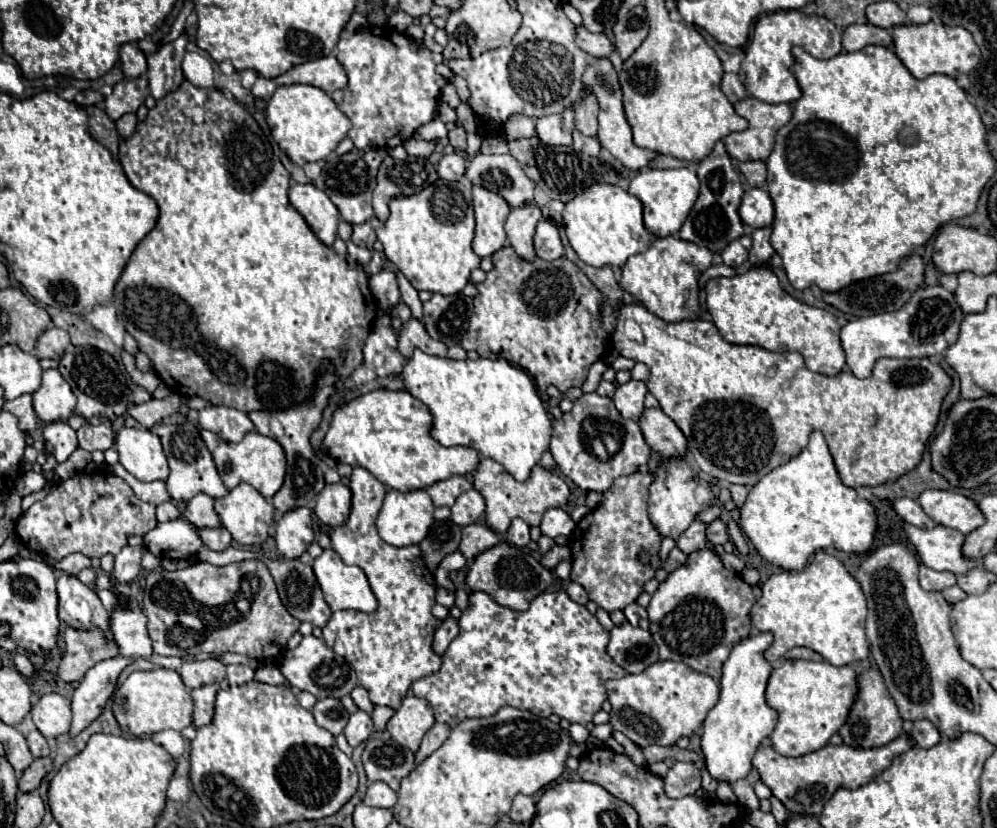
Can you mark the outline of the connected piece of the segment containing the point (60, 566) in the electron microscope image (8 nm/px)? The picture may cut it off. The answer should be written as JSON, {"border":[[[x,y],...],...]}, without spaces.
{"border":[[[73,552],[71,556],[63,558],[61,562],[55,562],[55,560],[51,560],[51,562],[57,566],[57,570],[61,570],[65,574],[73,574],[73,576],[77,576],[79,570],[91,566],[91,558],[87,558],[87,556],[79,554],[79,552]]]}

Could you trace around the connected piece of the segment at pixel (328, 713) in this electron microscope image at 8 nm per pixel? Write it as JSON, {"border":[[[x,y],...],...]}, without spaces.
{"border":[[[323,698],[323,700],[317,700],[317,704],[313,706],[313,716],[315,716],[315,722],[329,730],[333,736],[341,734],[343,728],[347,726],[347,716],[349,712],[343,708],[343,704],[337,700],[337,698]]]}

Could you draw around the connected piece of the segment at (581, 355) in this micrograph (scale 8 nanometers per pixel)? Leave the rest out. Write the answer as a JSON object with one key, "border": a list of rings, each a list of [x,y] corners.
{"border":[[[511,246],[501,248],[491,258],[495,268],[487,272],[485,282],[475,284],[479,290],[473,300],[475,312],[469,320],[469,330],[463,336],[461,346],[465,350],[475,350],[481,358],[503,358],[509,364],[523,368],[535,380],[539,390],[545,390],[551,384],[559,392],[565,392],[573,386],[583,386],[591,364],[601,360],[609,348],[609,338],[617,326],[615,308],[605,302],[591,280],[567,258],[553,262],[541,258],[523,260]]]}

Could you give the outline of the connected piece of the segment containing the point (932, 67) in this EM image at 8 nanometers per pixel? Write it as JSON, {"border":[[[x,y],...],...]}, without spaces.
{"border":[[[935,22],[903,24],[899,28],[893,28],[893,46],[899,60],[915,78],[927,78],[931,74],[947,74],[951,78],[959,78],[961,74],[969,74],[981,58],[981,52],[969,30]]]}

